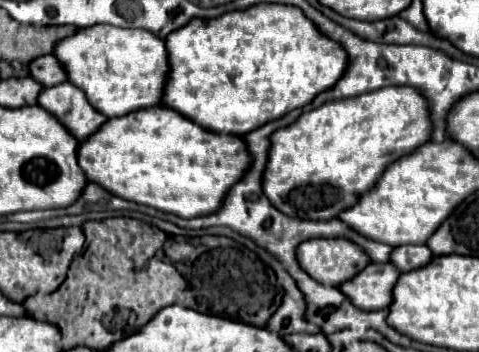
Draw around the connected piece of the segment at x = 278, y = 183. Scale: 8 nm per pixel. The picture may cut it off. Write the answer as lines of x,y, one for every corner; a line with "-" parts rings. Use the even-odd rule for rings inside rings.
386,86
370,94
360,94
358,98
334,100
324,106
302,114
298,122
288,128
274,132
270,162
264,174
264,194
266,198
284,214
306,220
332,220
340,212
352,208
362,194
370,192
382,178
384,170
398,158
416,152
420,146
430,142
432,120
430,104
418,88
410,86

